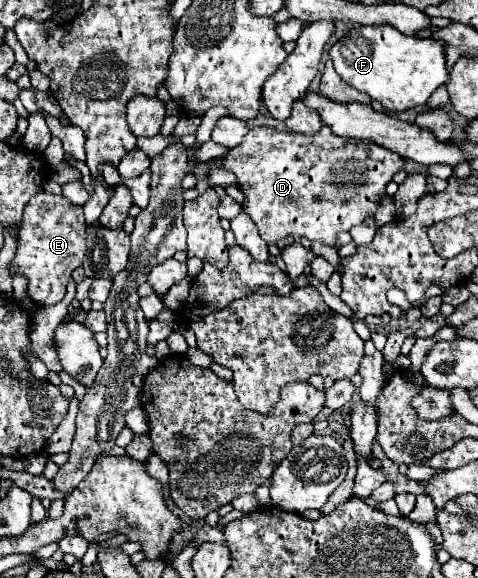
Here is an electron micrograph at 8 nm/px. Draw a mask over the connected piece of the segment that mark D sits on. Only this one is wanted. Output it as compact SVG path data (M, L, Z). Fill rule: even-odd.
M323 125L317 135L297 135L289 131L275 131L273 127L251 129L245 141L227 151L225 157L213 159L209 163L197 163L193 175L197 179L207 177L213 167L227 167L237 175L237 183L245 193L243 211L253 219L259 229L259 235L267 243L281 243L285 237L307 237L309 241L323 241L329 245L337 243L339 231L349 231L353 225L361 223L367 215L377 211L381 195L385 193L387 183L393 179L393 173L403 169L403 159L375 143L355 143L353 139L341 139Z

